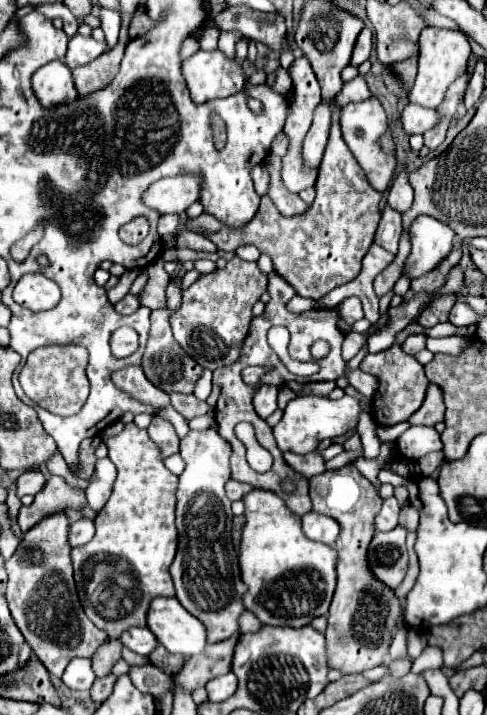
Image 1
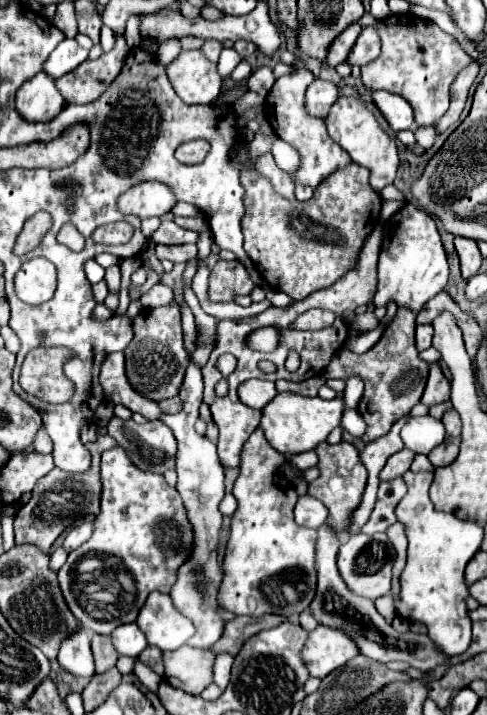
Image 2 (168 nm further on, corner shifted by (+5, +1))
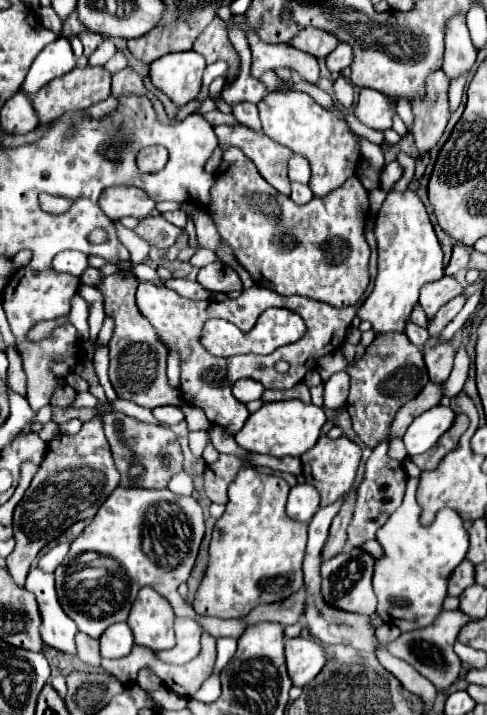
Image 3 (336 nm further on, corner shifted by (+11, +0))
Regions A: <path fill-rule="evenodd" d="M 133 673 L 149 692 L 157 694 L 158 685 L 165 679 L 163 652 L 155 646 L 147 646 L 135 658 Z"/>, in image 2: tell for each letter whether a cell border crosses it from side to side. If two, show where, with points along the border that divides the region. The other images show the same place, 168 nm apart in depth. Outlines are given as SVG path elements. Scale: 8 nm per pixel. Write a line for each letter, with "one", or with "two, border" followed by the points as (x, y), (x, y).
A: two, border (136, 657), (151, 667), (162, 679)

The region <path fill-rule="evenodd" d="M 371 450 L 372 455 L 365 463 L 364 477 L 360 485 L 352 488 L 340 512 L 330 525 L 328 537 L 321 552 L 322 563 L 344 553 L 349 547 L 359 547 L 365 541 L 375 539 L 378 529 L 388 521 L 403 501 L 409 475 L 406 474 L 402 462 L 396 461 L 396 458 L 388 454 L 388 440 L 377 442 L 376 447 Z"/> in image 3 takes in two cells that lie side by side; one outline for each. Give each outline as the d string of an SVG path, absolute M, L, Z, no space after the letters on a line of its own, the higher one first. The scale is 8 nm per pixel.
M388 440L379 441L372 448L372 455L366 461L366 467L360 485L355 488L356 502L353 506L352 520L347 527L347 544L350 547L359 547L365 541L373 540L378 529L388 521L392 513L398 509L403 501L405 488L409 475L402 466L402 462L396 461L388 454Z
M355 488L347 495L345 503L343 503L340 512L336 517L334 517L330 530L328 532L328 537L325 541L325 545L321 552L321 562L326 562L344 553L350 546L347 544L347 527L349 521L352 520L353 506L356 502L356 491Z

